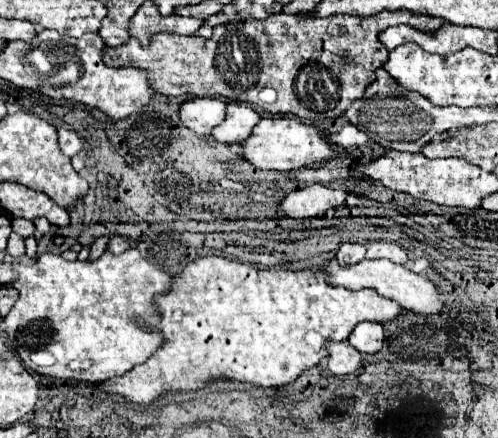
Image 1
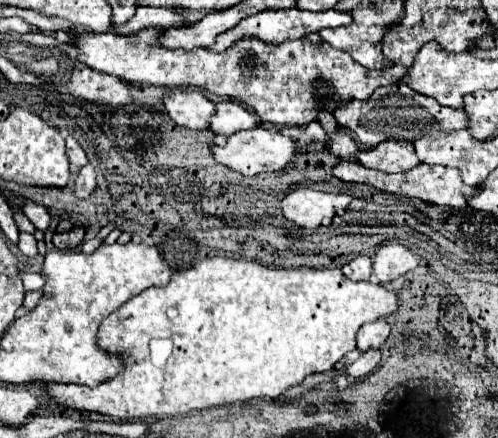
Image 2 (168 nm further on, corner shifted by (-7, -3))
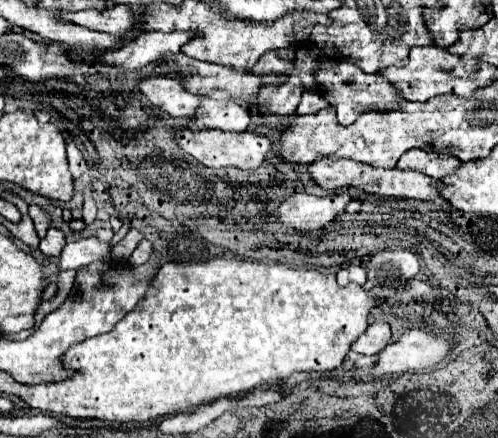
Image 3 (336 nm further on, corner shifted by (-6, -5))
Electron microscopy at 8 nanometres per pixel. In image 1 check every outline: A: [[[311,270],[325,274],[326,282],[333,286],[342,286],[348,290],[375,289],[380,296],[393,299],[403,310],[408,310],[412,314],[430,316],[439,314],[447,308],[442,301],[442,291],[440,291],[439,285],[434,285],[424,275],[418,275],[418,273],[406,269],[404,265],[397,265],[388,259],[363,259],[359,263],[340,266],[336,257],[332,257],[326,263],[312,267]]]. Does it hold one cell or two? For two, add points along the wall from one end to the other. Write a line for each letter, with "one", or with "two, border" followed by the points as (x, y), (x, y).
A: one

